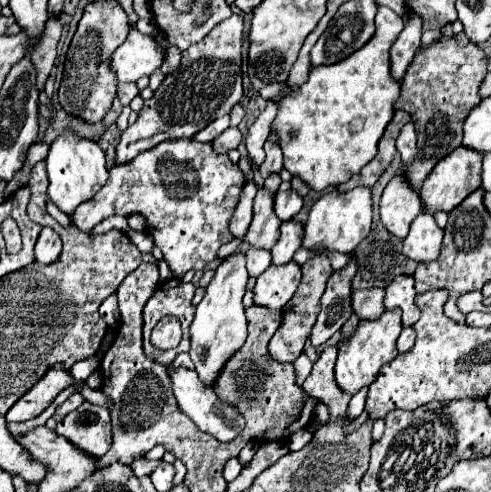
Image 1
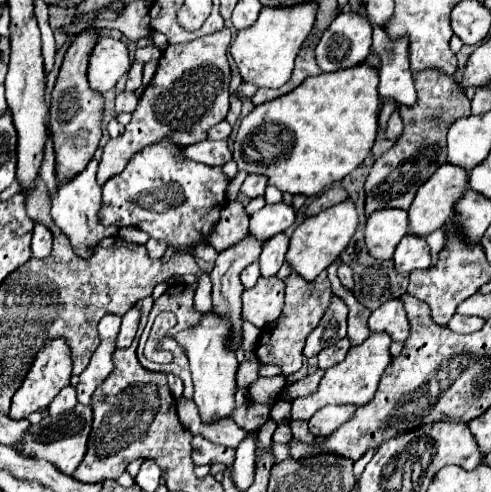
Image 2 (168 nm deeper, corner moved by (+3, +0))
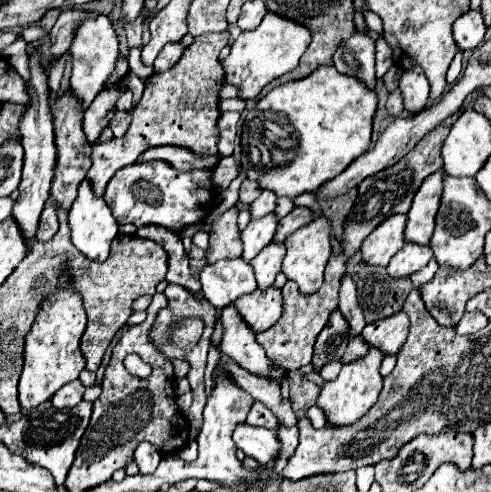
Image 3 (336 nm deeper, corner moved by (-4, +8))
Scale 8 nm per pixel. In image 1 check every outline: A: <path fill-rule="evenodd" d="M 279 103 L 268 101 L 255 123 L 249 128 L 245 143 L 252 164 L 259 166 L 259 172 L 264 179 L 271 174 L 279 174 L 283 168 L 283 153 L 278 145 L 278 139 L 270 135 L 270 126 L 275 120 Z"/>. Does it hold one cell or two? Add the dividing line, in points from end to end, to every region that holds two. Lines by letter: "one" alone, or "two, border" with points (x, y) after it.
A: two, border (270, 135), (264, 142), (263, 150), (265, 157), (259, 166)

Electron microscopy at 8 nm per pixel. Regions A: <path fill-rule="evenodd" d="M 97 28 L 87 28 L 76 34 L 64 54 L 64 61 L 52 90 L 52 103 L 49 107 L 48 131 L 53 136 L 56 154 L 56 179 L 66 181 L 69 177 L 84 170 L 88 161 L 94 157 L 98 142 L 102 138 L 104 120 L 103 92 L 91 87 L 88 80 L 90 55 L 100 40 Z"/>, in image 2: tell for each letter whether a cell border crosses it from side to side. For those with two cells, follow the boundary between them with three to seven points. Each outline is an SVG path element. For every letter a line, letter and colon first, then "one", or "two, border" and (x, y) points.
A: one

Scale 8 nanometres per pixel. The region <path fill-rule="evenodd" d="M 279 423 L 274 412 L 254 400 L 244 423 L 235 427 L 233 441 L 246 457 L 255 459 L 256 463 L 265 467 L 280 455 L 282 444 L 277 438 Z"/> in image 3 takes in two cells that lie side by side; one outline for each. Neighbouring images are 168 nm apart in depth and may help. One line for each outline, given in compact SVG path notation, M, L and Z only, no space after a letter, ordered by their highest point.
M254 400L244 423L251 427L262 427L270 429L277 434L280 421L278 421L276 414L271 412L271 410L269 410L265 404L258 402L258 400Z
M245 423L235 427L233 441L235 441L237 449L243 450L246 457L255 459L256 463L262 467L276 461L282 448L274 431L262 427L247 426Z

